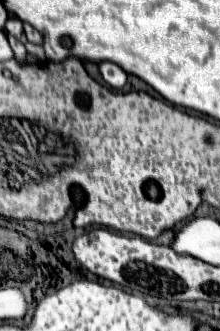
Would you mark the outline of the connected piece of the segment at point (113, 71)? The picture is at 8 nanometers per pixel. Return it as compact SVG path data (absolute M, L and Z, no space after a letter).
M100 62L100 74L112 88L120 90L126 84L126 72L120 70L120 66L114 62Z

